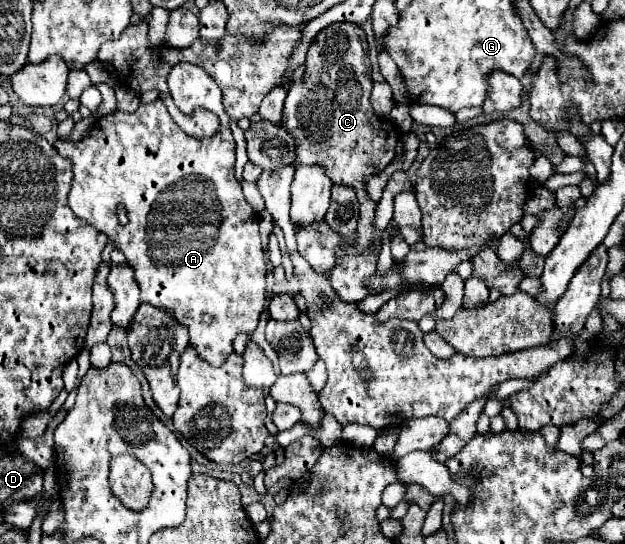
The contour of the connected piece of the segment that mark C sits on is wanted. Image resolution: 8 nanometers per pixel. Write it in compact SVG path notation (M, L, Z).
M331 24L329 28L321 30L319 36L313 40L309 54L307 54L307 72L301 80L293 80L287 90L285 98L285 110L281 118L281 126L289 130L289 134L295 138L295 164L317 164L323 166L325 174L331 178L333 184L341 184L347 188L353 188L359 204L361 204L361 224L357 226L355 240L341 248L337 252L337 258L341 256L359 256L365 254L367 250L375 248L381 250L383 246L383 230L377 230L373 224L377 202L373 202L367 196L367 178L375 176L385 170L387 164L395 158L395 146L399 140L399 130L395 128L393 122L383 122L375 112L369 102L371 88L373 88L373 78L371 78L371 60L369 60L369 46L365 40L365 32L357 24Z

